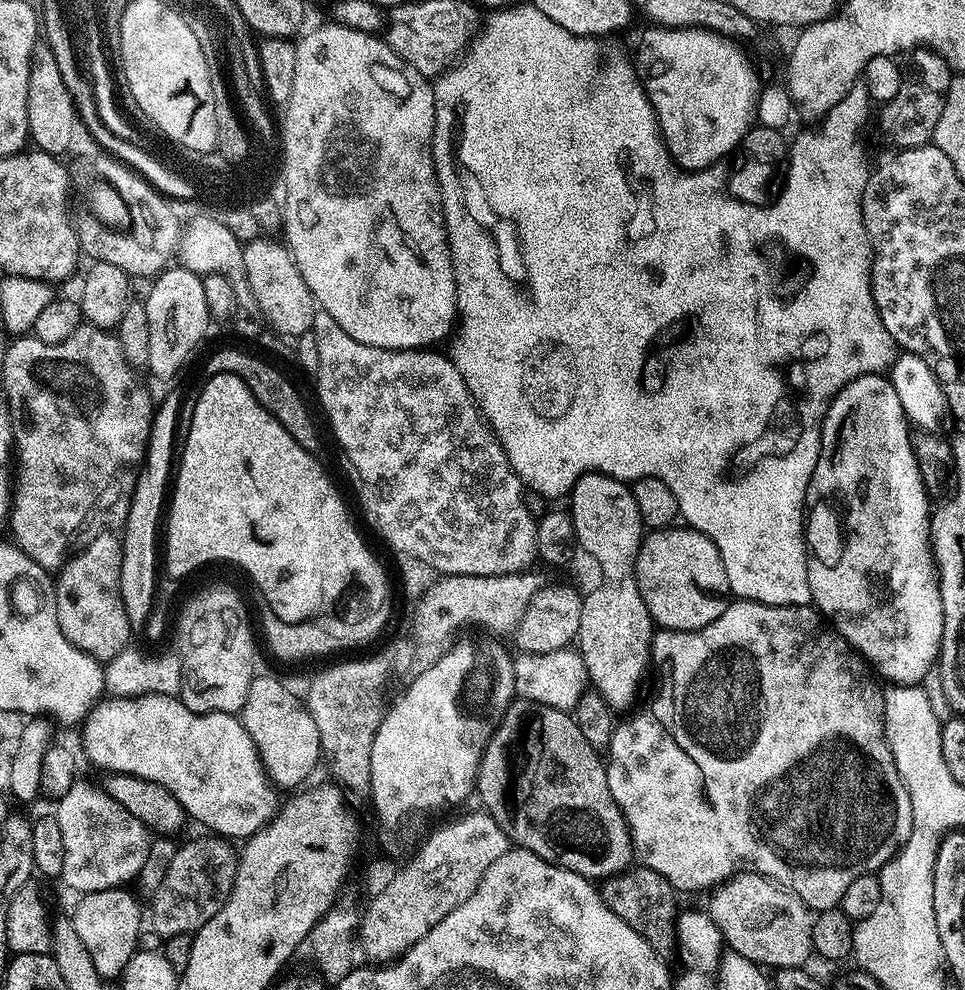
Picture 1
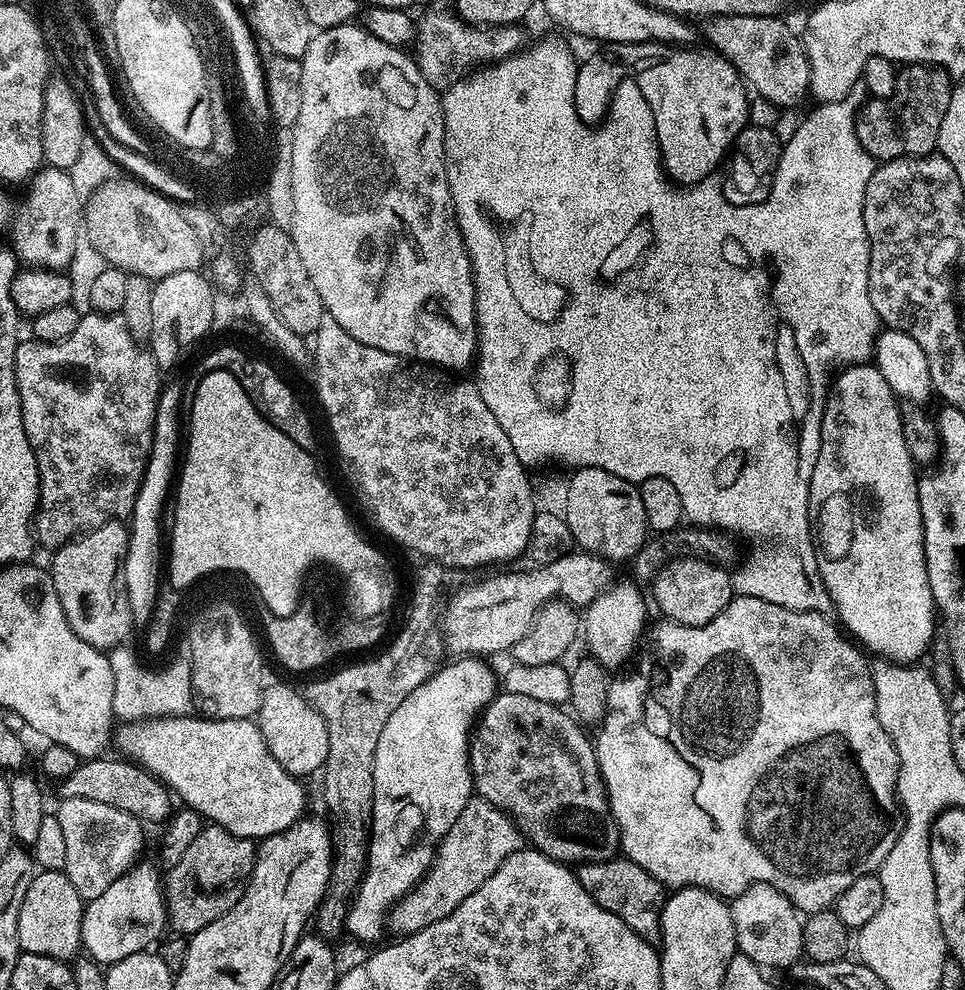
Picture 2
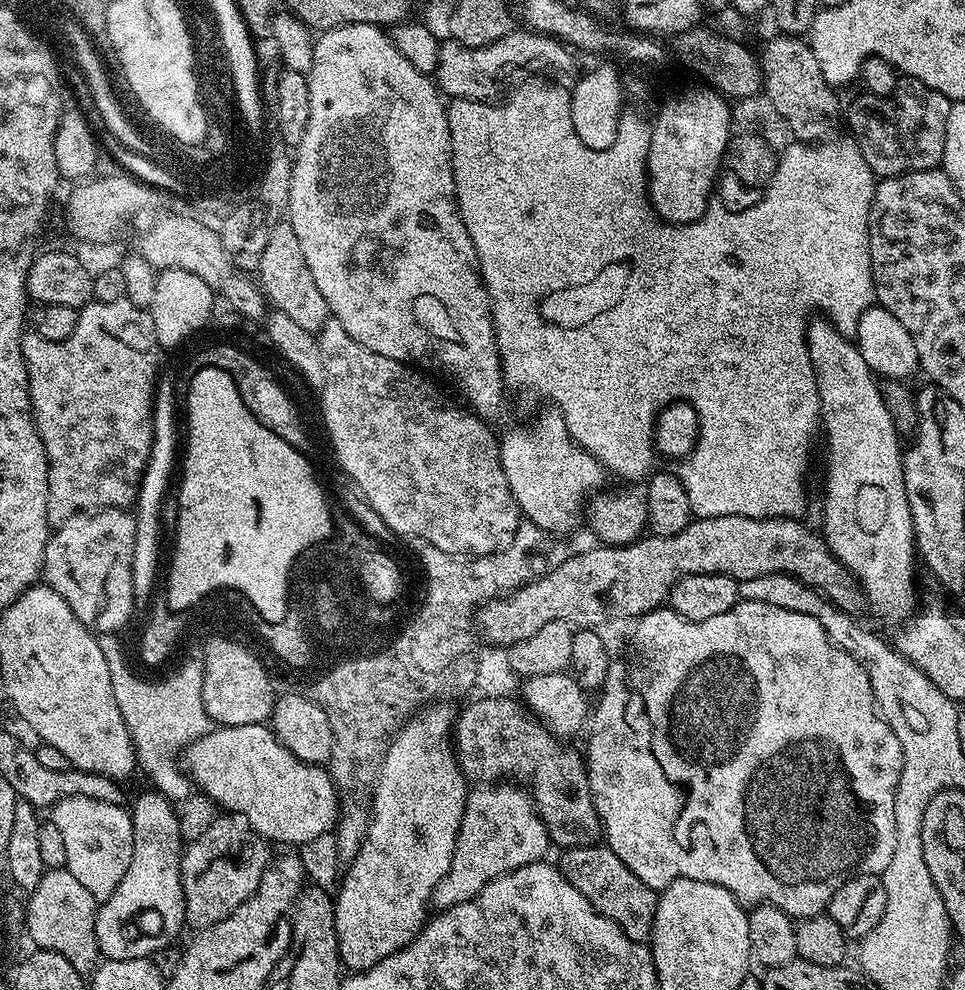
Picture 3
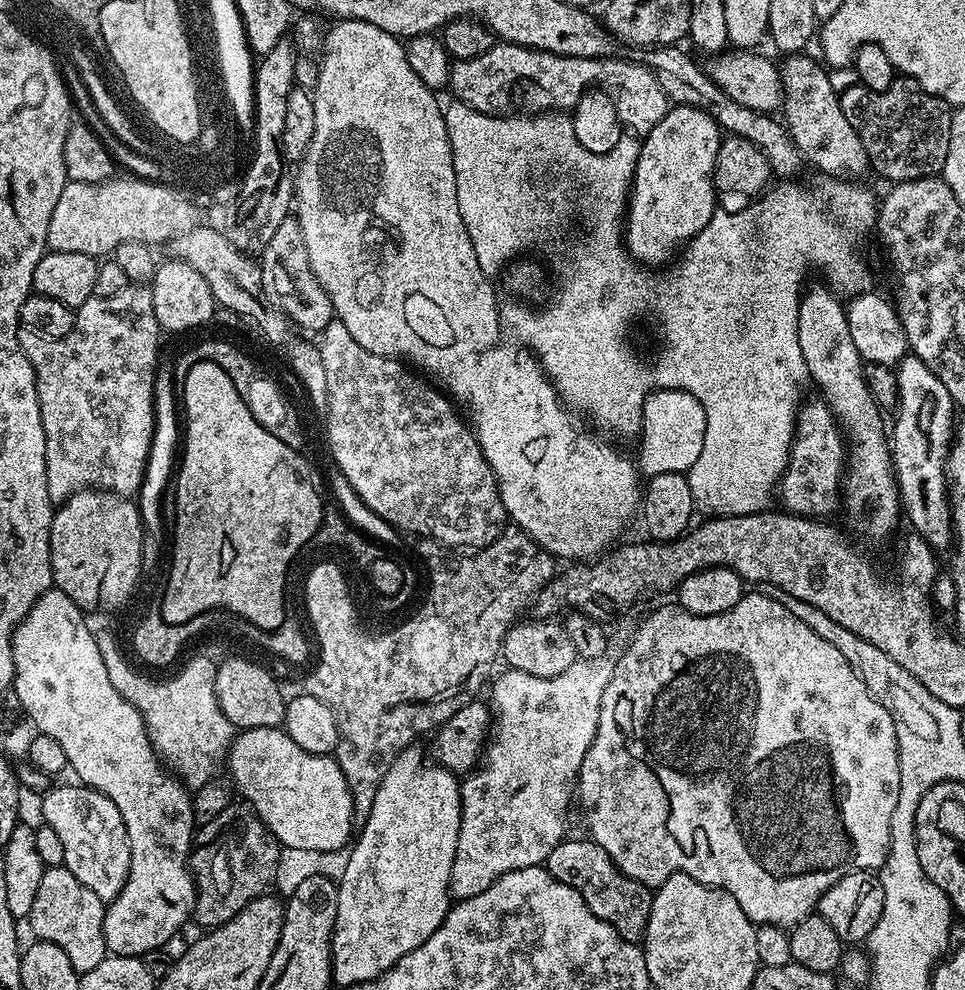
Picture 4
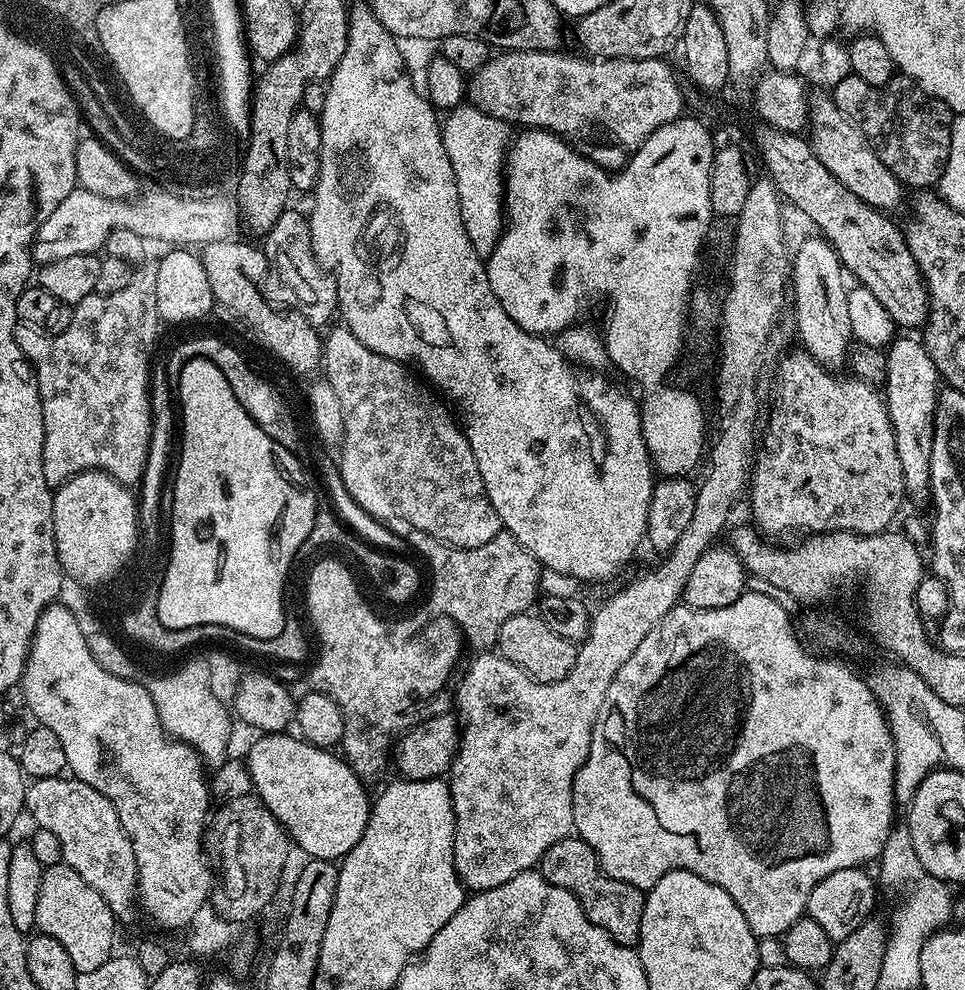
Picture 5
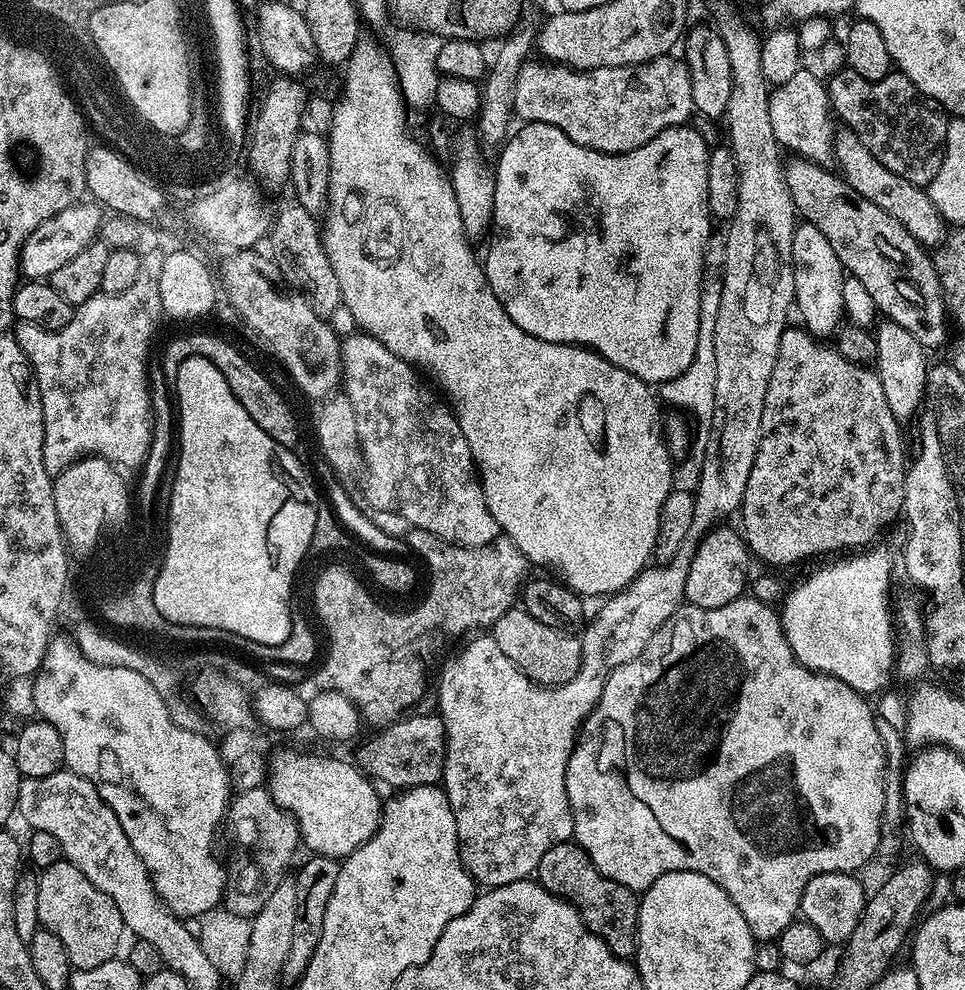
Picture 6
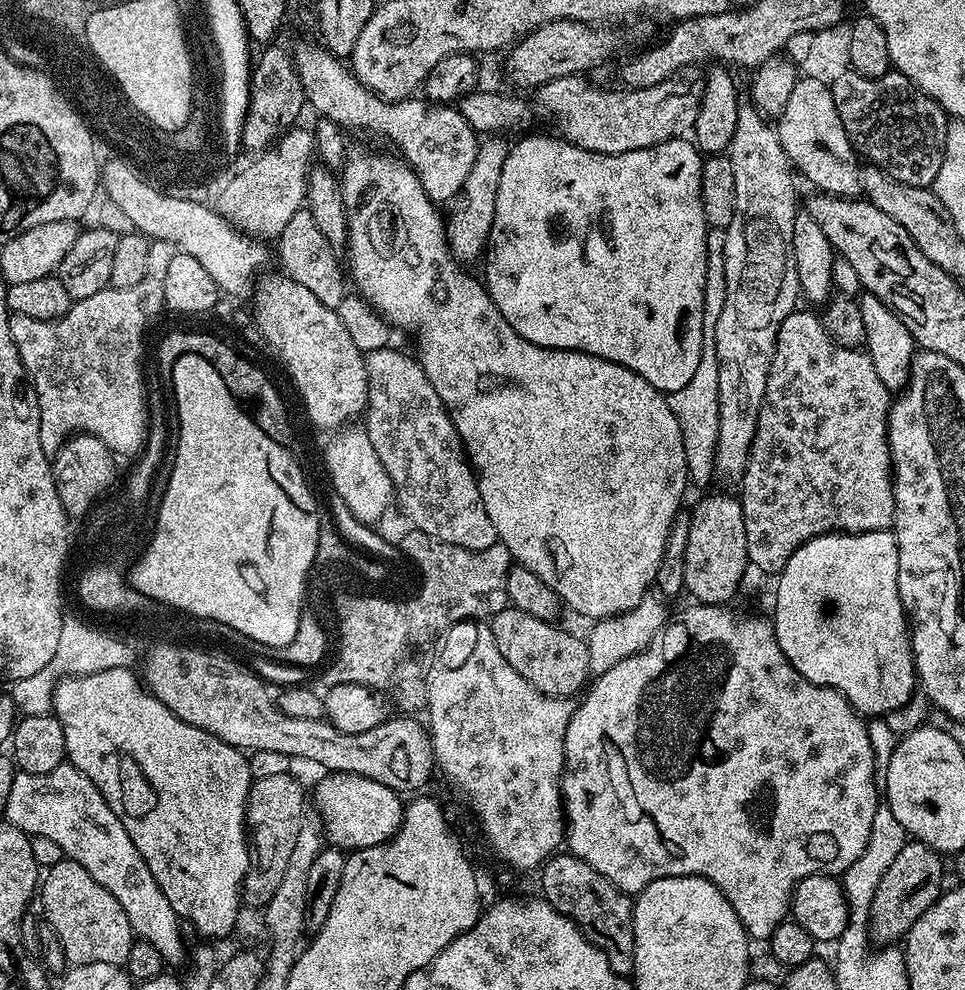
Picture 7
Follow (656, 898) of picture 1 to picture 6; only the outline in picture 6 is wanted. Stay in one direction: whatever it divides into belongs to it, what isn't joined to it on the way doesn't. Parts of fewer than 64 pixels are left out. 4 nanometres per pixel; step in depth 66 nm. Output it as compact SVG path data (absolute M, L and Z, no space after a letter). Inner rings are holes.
M569 842L550 846L550 850L542 854L542 862L538 862L535 875L542 887L575 906L580 917L584 919L584 925L595 936L600 936L614 955L625 958L633 955L636 946L636 916L640 913L640 896L602 875L594 866L594 862L590 862L588 855L580 849L579 844Z

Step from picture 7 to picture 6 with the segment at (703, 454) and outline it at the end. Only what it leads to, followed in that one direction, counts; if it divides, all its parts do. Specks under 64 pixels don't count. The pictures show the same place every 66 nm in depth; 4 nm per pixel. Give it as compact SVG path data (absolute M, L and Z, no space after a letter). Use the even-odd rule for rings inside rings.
M713 231L708 238L708 244L704 247L704 278L700 289L700 325L698 326L698 346L694 354L694 362L677 378L665 384L659 385L658 396L661 401L669 400L680 408L685 408L696 420L711 421L714 410L714 378L716 377L716 359L714 358L714 346L712 335L714 334L714 322L718 318L718 302L722 298L722 286L724 285L724 242L726 236L723 231Z

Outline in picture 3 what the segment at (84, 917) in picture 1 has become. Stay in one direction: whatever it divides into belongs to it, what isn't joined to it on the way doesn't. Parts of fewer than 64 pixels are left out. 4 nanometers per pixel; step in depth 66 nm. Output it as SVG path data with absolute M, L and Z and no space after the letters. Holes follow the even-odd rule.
M147 790L130 804L134 850L130 870L122 882L97 907L94 934L104 960L148 958L159 948L171 945L184 922L184 895L180 882L182 841L172 801L161 792Z

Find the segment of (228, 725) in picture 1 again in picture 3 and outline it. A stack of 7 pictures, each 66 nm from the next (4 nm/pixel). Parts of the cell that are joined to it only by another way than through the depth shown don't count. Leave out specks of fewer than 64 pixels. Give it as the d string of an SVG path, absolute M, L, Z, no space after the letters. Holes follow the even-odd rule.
M267 723L233 728L213 727L183 749L182 764L197 789L202 790L225 813L241 816L258 835L271 843L306 846L335 829L339 804L332 776L325 767L304 763L290 754Z

